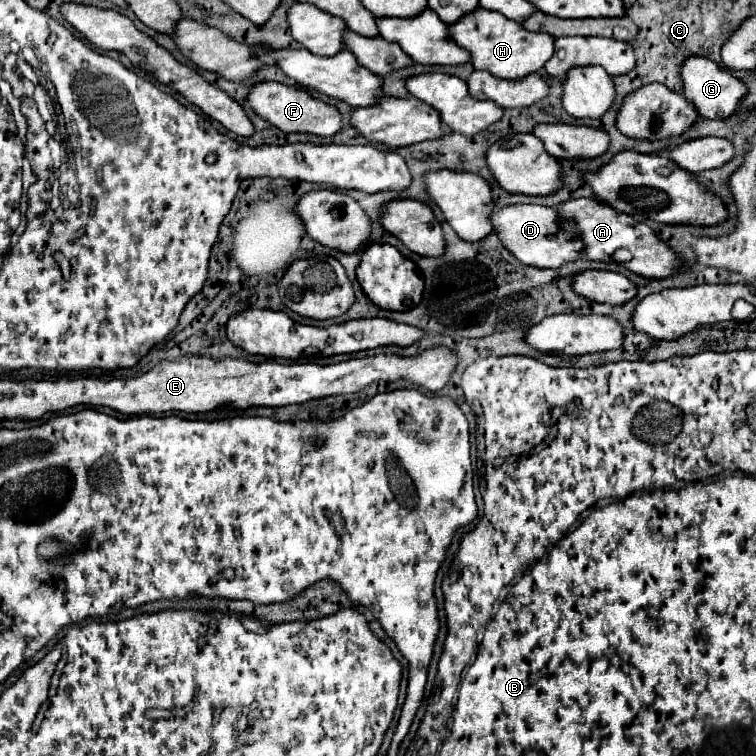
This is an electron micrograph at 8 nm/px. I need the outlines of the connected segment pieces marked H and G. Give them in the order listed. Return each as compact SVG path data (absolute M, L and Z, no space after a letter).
M476 8L474 12L462 16L456 24L448 24L448 36L454 44L470 52L474 70L486 70L492 76L506 80L522 78L530 72L540 72L546 60L554 54L554 38L548 34L528 32L518 22L484 8Z
M688 56L678 70L678 78L682 82L682 94L684 98L694 104L700 118L714 120L714 118L728 118L736 112L736 106L740 98L746 94L746 86L730 72L722 70L716 62L704 58L704 56Z

